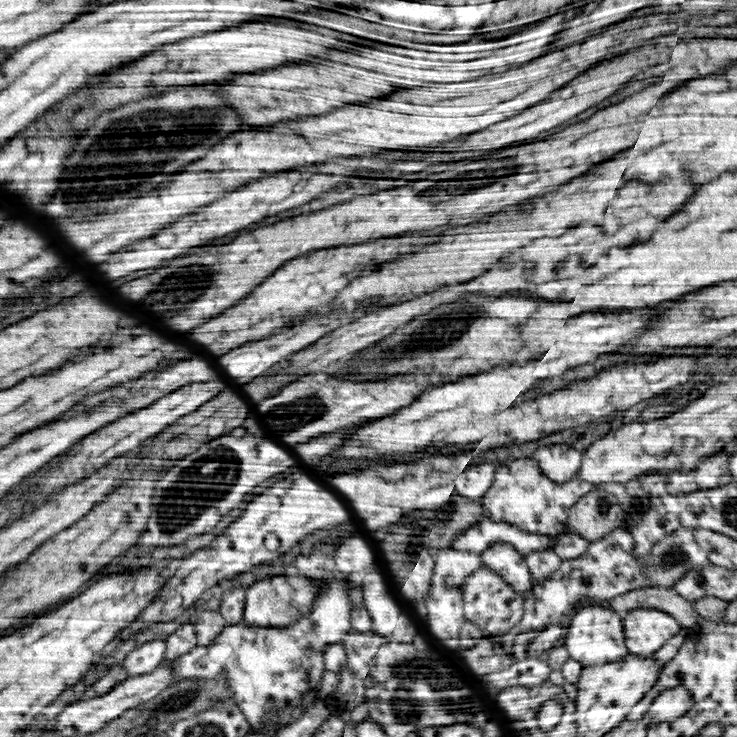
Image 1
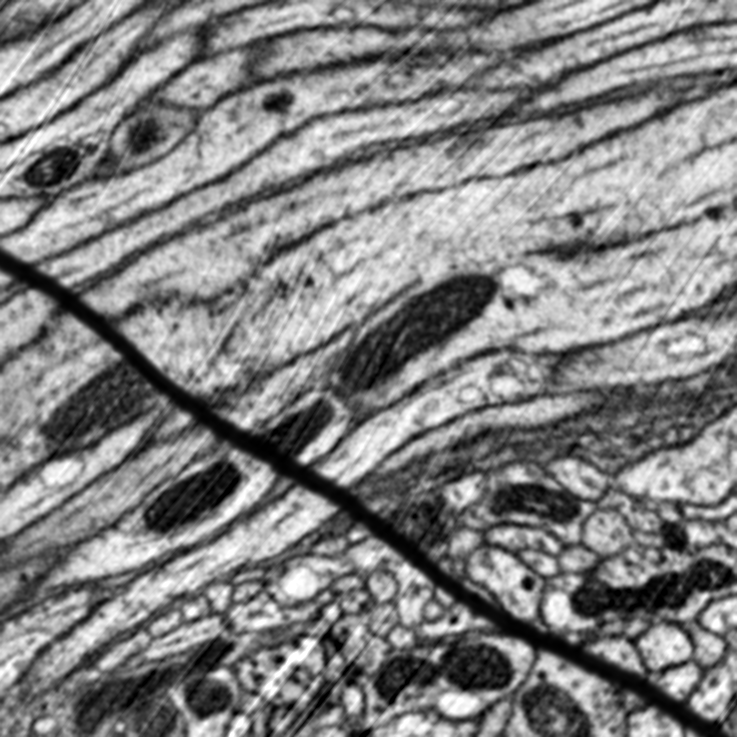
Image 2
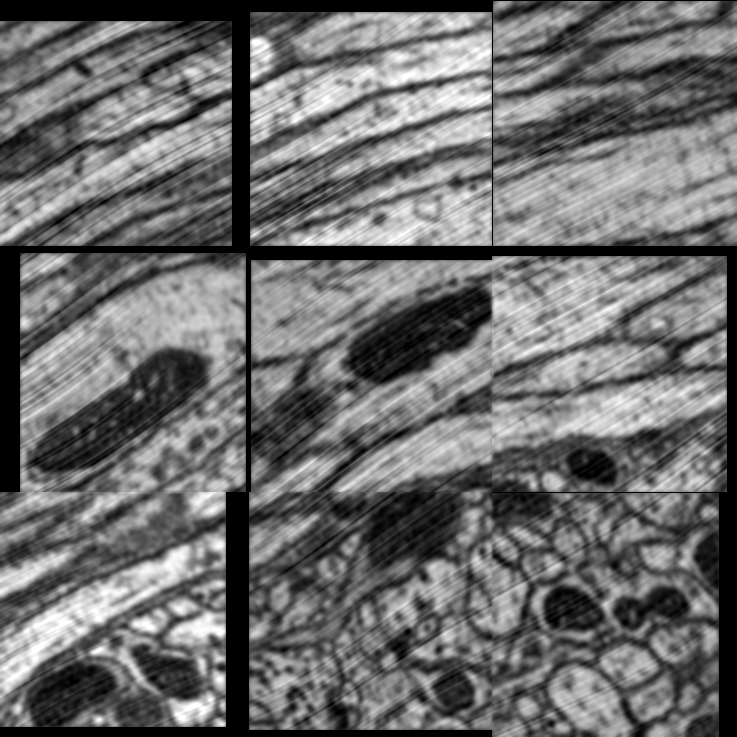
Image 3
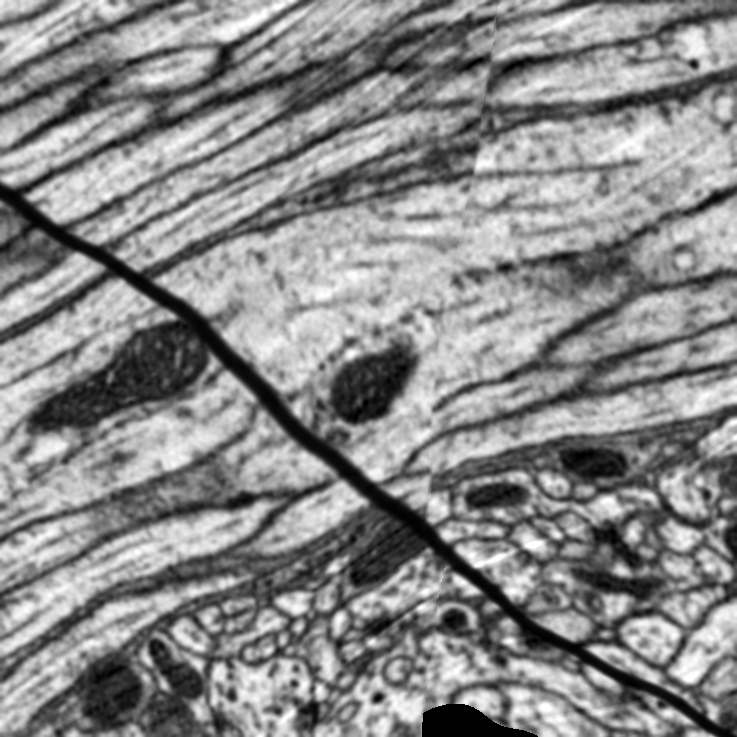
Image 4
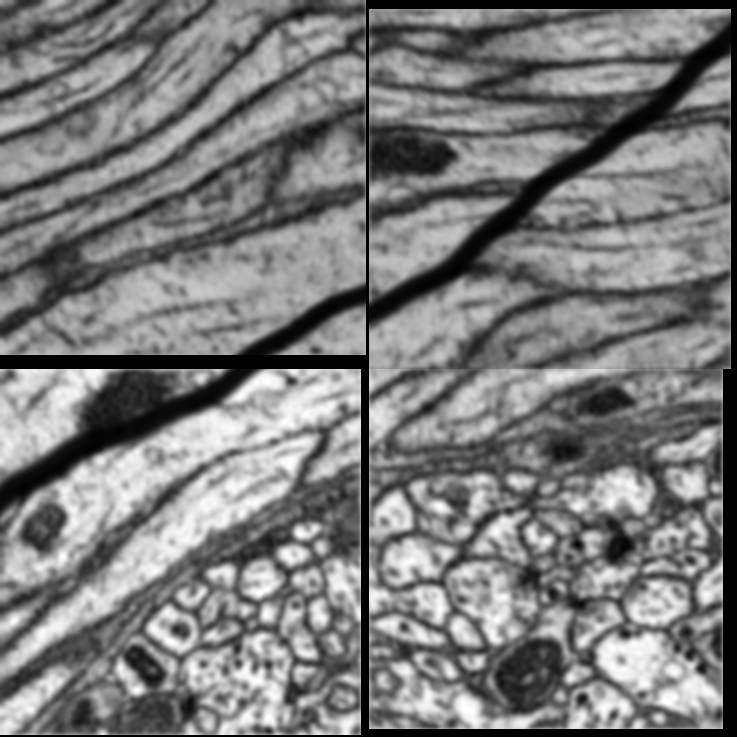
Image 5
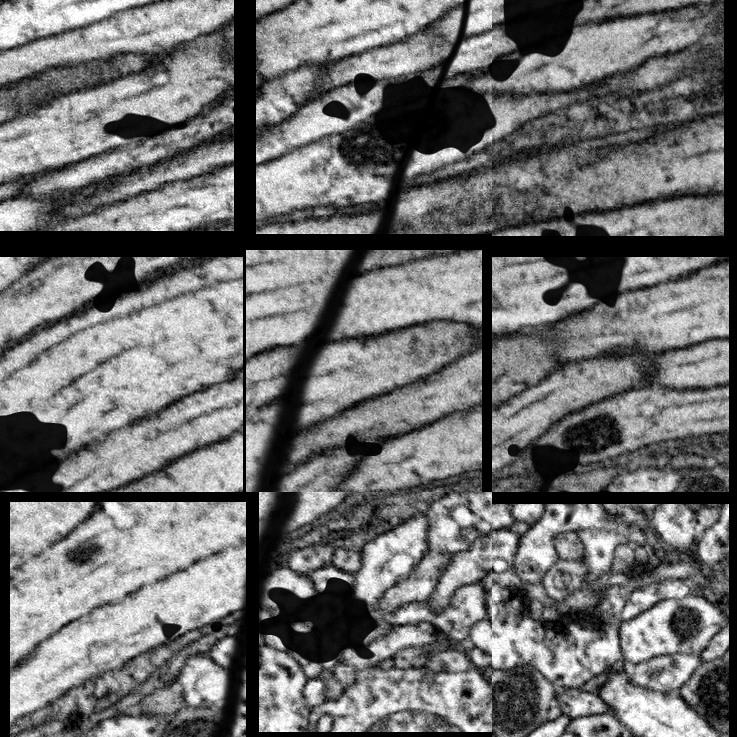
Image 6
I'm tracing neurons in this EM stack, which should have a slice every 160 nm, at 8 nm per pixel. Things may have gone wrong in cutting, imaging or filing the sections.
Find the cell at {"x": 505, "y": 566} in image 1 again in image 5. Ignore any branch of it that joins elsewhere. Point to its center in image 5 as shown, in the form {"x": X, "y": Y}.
{"x": 497, "y": 595}

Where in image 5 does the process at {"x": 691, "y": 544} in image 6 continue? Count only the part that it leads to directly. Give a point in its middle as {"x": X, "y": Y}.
{"x": 687, "y": 484}

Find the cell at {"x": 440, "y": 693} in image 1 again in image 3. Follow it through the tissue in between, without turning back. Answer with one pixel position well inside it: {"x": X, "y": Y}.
{"x": 460, "y": 692}

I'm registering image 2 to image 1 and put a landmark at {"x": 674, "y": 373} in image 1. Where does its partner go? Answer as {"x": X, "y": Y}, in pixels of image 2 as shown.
{"x": 684, "y": 395}

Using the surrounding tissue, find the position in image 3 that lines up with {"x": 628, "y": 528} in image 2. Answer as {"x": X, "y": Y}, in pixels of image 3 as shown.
{"x": 594, "y": 538}

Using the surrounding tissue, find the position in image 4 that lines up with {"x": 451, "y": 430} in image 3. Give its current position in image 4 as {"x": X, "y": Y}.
{"x": 418, "y": 472}

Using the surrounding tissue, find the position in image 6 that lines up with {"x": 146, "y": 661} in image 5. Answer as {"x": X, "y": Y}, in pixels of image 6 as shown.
{"x": 204, "y": 680}

